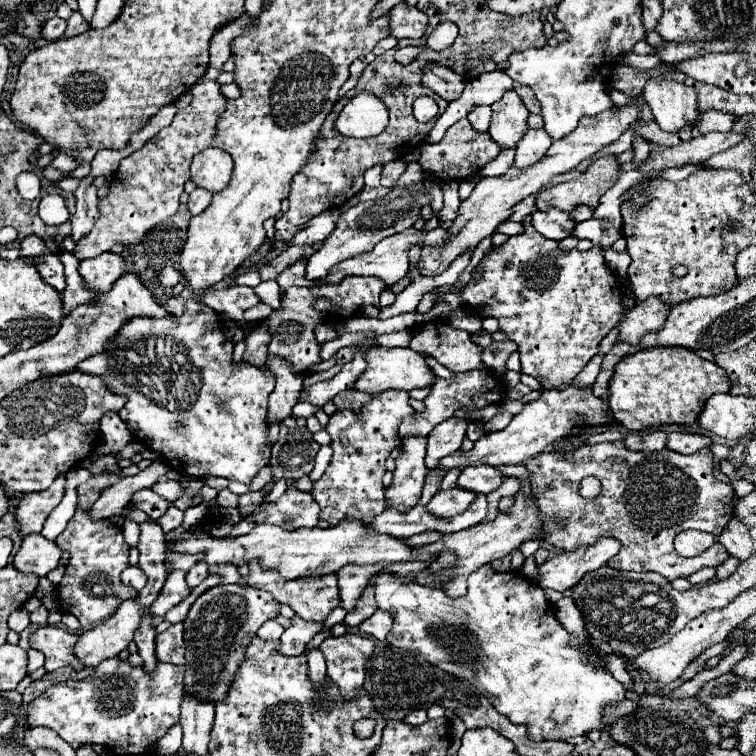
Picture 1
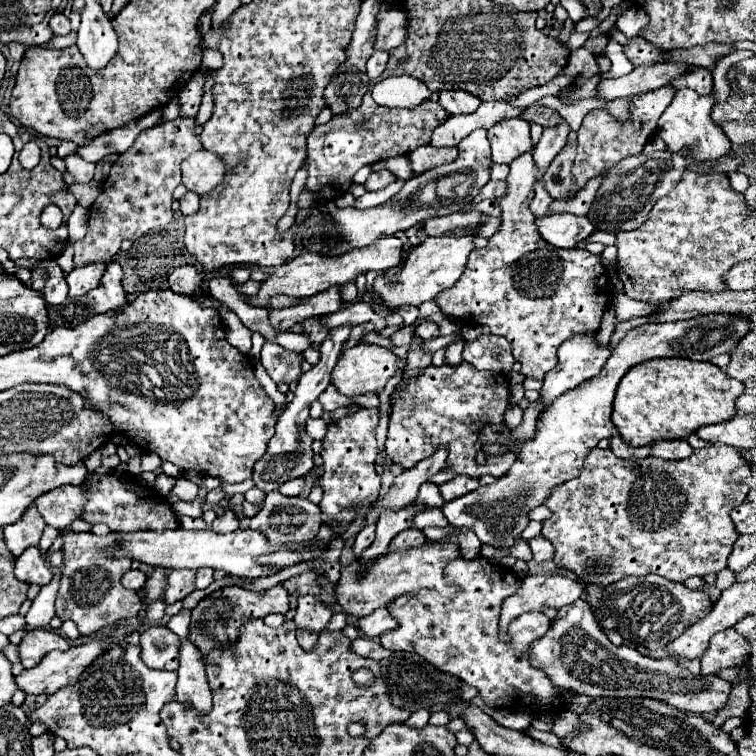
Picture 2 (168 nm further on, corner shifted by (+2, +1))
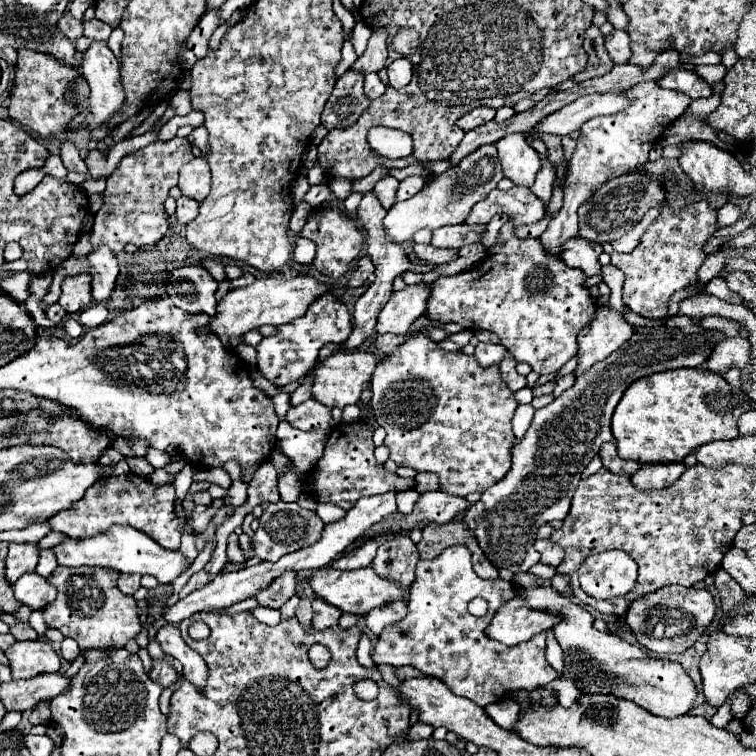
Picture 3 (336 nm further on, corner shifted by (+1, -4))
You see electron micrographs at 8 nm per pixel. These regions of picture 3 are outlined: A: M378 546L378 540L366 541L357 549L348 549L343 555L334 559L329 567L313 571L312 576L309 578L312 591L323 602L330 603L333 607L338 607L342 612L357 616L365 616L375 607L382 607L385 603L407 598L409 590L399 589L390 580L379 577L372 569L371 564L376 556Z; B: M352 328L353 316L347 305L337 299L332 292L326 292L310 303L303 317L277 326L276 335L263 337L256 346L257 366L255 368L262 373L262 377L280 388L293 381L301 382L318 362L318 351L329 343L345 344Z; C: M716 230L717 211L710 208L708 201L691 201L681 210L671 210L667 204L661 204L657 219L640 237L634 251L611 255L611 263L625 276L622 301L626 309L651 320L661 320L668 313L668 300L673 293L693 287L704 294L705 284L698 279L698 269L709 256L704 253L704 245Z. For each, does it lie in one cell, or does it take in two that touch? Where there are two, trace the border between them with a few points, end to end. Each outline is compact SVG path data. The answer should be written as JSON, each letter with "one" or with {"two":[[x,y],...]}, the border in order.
{"A":{"two":[[370,566],[351,570],[339,570],[328,567]]},"B":"one","C":"one"}

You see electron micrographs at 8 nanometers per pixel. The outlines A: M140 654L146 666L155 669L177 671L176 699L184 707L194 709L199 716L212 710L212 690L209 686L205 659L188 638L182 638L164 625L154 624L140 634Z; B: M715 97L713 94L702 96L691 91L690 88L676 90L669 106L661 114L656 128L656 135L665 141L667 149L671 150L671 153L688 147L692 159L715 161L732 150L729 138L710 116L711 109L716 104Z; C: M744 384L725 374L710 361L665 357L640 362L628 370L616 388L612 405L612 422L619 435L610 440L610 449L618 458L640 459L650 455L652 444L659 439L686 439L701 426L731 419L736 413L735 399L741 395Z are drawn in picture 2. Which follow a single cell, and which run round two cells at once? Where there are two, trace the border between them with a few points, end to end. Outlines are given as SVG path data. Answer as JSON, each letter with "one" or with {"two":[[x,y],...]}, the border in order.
{"A":{"two":[[181,639],[179,655],[177,670]]},"B":"one","C":{"two":[[619,434],[632,445],[651,445]]}}

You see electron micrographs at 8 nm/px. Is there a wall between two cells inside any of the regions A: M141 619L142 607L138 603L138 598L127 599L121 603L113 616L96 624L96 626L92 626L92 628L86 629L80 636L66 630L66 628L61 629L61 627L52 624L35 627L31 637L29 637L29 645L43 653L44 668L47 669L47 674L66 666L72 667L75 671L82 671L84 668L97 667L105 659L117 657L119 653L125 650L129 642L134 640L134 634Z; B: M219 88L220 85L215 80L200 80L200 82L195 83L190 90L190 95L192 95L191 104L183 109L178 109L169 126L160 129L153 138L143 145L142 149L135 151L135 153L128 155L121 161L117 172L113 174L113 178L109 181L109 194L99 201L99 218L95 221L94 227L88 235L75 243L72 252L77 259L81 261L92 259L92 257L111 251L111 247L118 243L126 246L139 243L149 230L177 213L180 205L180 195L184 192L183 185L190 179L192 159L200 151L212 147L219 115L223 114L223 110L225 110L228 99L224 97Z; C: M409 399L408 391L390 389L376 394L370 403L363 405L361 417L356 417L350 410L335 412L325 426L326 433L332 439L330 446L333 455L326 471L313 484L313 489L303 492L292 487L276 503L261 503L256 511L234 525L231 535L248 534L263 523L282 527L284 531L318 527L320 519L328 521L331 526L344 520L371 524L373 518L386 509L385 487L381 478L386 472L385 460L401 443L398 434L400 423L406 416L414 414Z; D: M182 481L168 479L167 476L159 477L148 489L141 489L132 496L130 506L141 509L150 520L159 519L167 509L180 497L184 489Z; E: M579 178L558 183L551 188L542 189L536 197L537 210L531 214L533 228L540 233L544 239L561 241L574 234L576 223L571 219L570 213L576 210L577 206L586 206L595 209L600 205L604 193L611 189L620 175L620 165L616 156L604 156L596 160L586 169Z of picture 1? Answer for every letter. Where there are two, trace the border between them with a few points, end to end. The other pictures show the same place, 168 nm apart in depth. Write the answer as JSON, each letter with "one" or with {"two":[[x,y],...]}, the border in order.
{"A":{"two":[[79,636],[74,643],[73,653],[75,658],[84,667]]},"B":"one","C":{"two":[[310,492],[318,505],[320,518]]},"D":{"two":[[149,488],[164,497],[171,504]]},"E":{"two":[[537,210],[556,207],[569,214]]}}

